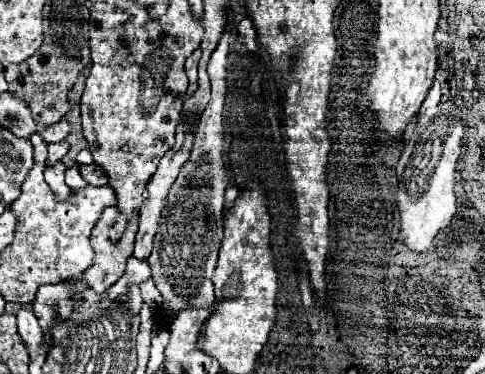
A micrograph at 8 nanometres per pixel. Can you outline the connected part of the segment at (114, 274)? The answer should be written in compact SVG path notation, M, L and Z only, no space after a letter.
M116 206L104 208L90 236L96 256L94 256L94 264L84 272L84 280L96 292L108 290L122 276L126 268L126 260L132 256L132 250L134 250L134 236L138 230L138 212L134 212L132 218L128 220L128 226L122 232L120 240L114 242L110 240L108 234L118 214L120 212Z

